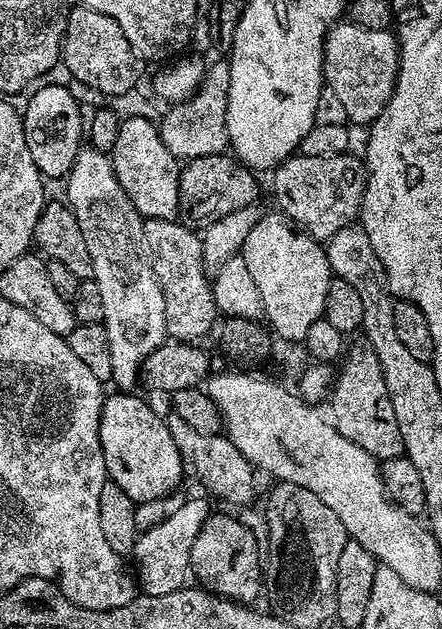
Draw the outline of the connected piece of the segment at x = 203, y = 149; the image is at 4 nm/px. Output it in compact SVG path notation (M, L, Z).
M220 61L220 63L209 62L204 68L203 81L196 86L195 95L190 95L187 99L171 104L167 108L169 111L165 113L164 120L159 120L158 126L166 149L170 149L170 153L174 153L177 161L189 161L207 155L222 155L229 150L230 144L226 133L226 101L229 93L230 65L227 61Z

